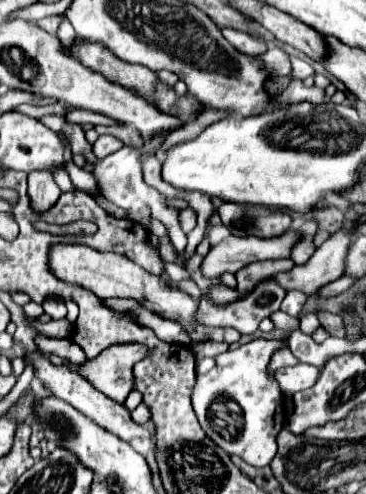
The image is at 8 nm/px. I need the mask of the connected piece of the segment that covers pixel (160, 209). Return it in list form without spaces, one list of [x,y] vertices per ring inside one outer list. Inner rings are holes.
[[[158,136],[158,138],[152,140],[152,144],[150,144],[148,148],[142,148],[142,150],[134,150],[134,148],[130,148],[130,146],[124,146],[124,148],[120,148],[118,152],[114,152],[114,154],[102,158],[96,166],[92,166],[90,172],[92,172],[92,176],[96,178],[100,192],[102,192],[110,202],[114,202],[116,206],[128,210],[128,212],[130,212],[130,220],[140,222],[140,220],[142,220],[144,216],[148,216],[148,212],[150,212],[152,218],[160,220],[160,222],[166,226],[166,230],[168,230],[168,234],[170,234],[170,242],[174,244],[174,248],[176,248],[178,252],[184,252],[184,248],[186,248],[186,234],[182,232],[180,222],[178,222],[180,210],[176,210],[176,208],[164,204],[160,192],[158,192],[156,188],[150,188],[148,184],[144,184],[144,180],[142,180],[140,154],[146,152],[146,150],[154,152],[154,150],[160,146],[160,142],[162,142],[162,138]]]

